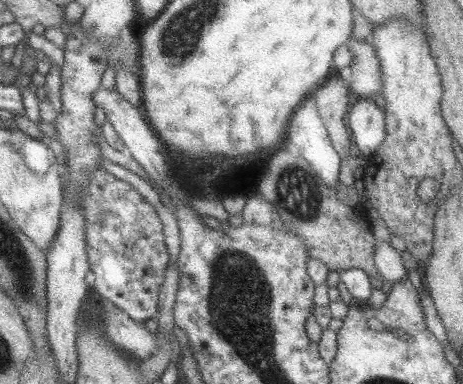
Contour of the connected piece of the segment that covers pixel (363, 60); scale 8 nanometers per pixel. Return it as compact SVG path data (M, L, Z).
M352 35L346 45L353 55L351 68L351 80L349 89L357 98L375 98L383 88L381 66L370 37L366 40L357 40Z

